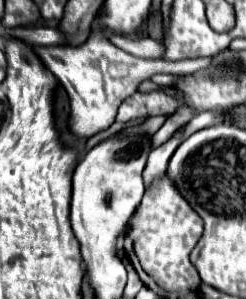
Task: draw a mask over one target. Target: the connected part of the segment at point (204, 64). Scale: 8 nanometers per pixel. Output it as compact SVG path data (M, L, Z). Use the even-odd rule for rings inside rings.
M93 30L89 40L81 46L35 46L35 52L41 56L43 64L59 78L61 86L71 98L71 130L77 136L93 136L115 122L119 104L137 92L137 86L143 80L149 80L155 74L193 74L207 70L213 58L195 58L195 60L145 60L127 54L125 50L113 46L101 30Z

